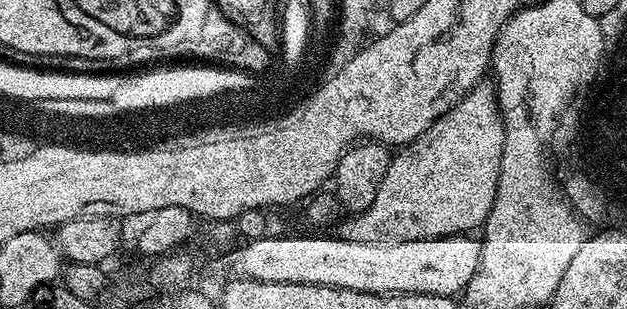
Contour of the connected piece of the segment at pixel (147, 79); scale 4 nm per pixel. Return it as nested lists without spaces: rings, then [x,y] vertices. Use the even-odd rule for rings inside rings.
[[[200,64],[201,66],[161,66],[159,70],[143,70],[141,74],[128,74],[127,72],[95,72],[91,80],[119,80],[119,88],[111,92],[109,96],[23,96],[21,101],[33,101],[34,99],[55,98],[93,98],[111,99],[115,102],[118,110],[131,111],[131,104],[149,104],[149,109],[178,107],[188,103],[205,102],[206,99],[214,99],[220,90],[227,88],[240,88],[251,86],[251,73],[243,69],[234,69],[230,66],[217,64]],[[153,70],[153,71],[151,71]],[[151,71],[151,72],[147,72]]]

